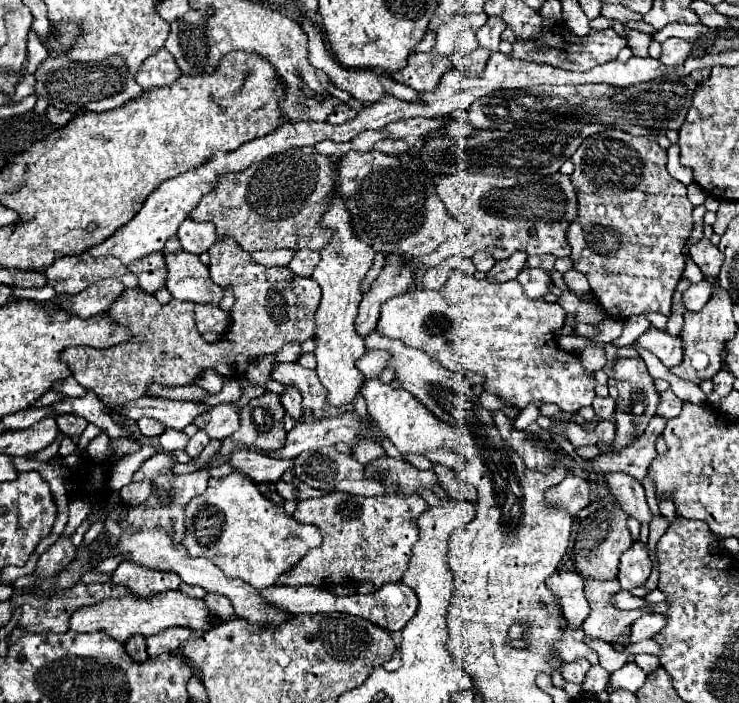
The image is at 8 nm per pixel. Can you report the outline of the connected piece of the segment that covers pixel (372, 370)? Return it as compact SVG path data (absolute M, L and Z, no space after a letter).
M366 351L358 361L356 367L366 375L366 377L378 377L388 365L388 351Z

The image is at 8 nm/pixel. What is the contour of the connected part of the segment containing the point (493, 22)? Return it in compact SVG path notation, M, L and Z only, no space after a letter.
M490 15L486 25L480 27L480 31L476 31L476 37L478 37L478 43L482 47L488 47L492 51L498 51L498 45L500 45L500 35L504 31L504 21L502 19L496 19L496 15Z

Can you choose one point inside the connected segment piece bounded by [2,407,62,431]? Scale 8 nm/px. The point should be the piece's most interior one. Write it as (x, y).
(22, 419)

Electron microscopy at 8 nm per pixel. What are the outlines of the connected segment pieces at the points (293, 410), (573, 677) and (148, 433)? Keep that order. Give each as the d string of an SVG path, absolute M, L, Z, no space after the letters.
M284 385L284 393L280 395L280 399L282 399L286 413L294 421L300 421L300 417L302 417L302 395L300 395L300 391L296 391L296 387Z
M578 659L576 663L562 663L562 677L570 683L582 683L588 669L590 669L590 663L584 659Z
M150 417L138 419L136 423L138 423L138 429L140 429L140 433L142 433L144 437L158 437L158 435L166 429L164 423L160 423L160 421L156 421L156 419L150 419Z

